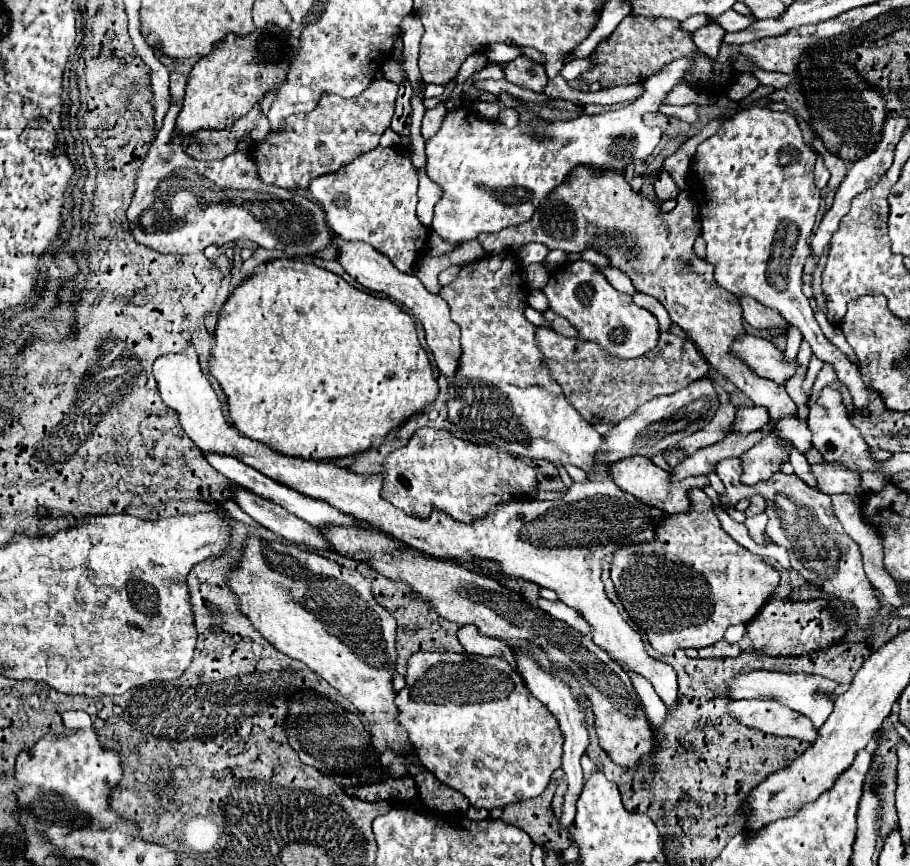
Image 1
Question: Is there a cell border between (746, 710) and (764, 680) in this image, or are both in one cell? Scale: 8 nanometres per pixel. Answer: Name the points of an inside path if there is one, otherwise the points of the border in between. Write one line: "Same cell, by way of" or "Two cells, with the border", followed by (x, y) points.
Two cells, with the border (734, 700), (774, 701), (781, 703), (781, 705), (786, 705), (789, 709), (794, 709), (806, 717)

